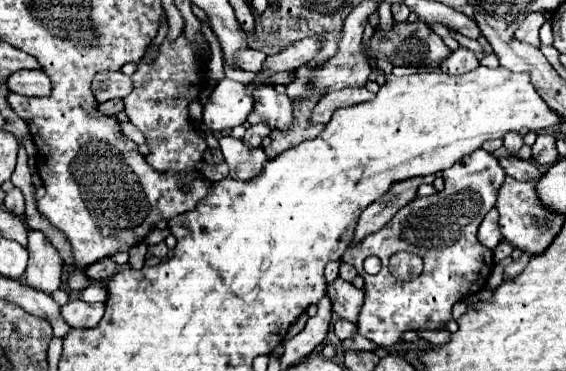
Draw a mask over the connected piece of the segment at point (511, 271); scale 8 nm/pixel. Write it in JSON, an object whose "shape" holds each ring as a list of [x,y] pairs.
{"shape":[[[522,253],[522,257],[520,257],[518,263],[510,263],[510,265],[504,269],[504,277],[506,277],[506,279],[514,279],[514,277],[526,267],[528,261],[530,261],[530,257],[528,257],[526,253]]]}

